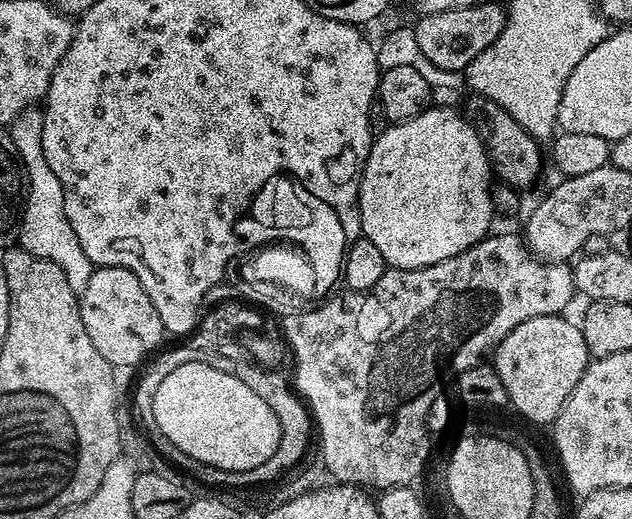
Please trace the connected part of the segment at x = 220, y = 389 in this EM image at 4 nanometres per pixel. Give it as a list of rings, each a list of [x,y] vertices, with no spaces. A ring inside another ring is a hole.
[[[186,362],[162,378],[158,390],[150,397],[150,404],[157,430],[181,452],[181,457],[197,460],[220,472],[254,470],[254,466],[262,466],[262,462],[266,462],[266,458],[278,450],[280,423],[274,410],[266,406],[262,396],[250,390],[246,380],[234,373],[222,373],[202,362]]]

